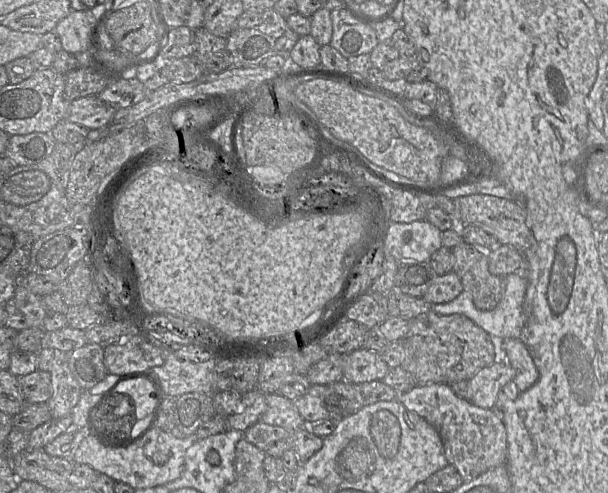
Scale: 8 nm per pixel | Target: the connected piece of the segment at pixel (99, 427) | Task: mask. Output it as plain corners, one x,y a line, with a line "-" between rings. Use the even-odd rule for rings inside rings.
115,392
93,411
92,434
105,445
120,447
129,441
137,420
134,399
125,393

